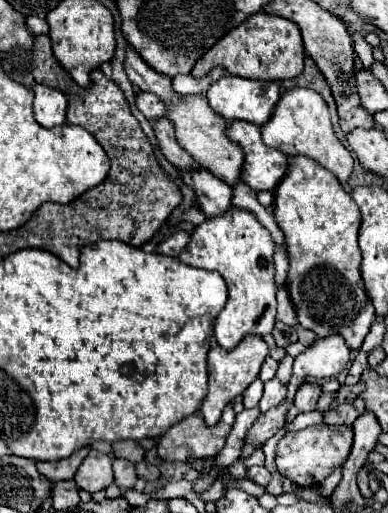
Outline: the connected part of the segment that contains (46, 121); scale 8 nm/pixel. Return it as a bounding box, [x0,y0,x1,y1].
[33,85,67,127]

